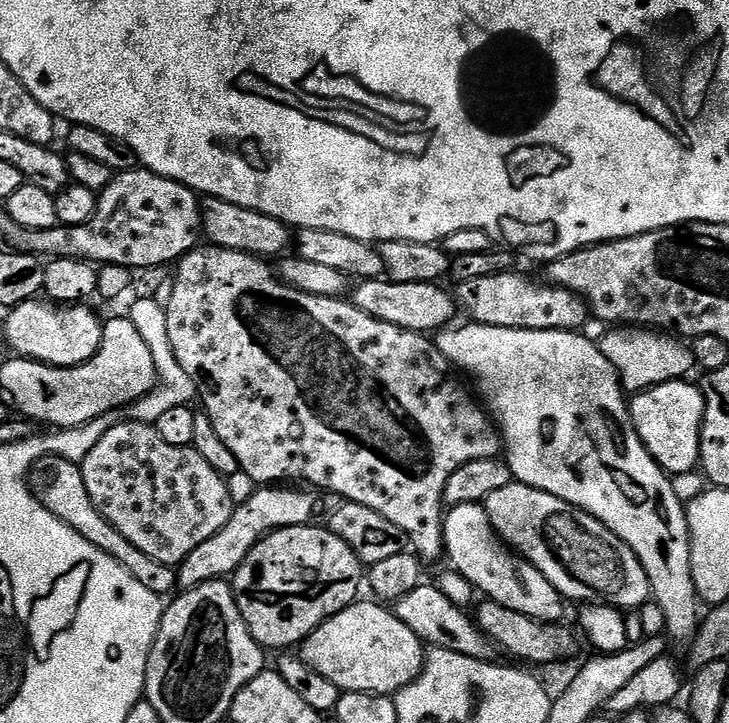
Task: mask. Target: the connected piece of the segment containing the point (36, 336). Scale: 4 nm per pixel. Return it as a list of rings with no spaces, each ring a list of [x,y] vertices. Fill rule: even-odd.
[[[40,298],[27,300],[5,315],[4,332],[17,357],[39,360],[53,368],[76,368],[94,358],[104,337],[102,320],[92,312],[80,311],[84,310],[69,310]]]

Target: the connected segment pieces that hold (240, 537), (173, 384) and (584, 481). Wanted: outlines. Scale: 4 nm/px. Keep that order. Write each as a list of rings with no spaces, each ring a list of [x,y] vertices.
[[[260,486],[243,501],[244,504],[233,511],[230,522],[214,534],[214,538],[202,542],[192,553],[178,565],[178,584],[181,589],[197,588],[211,580],[231,577],[242,566],[252,547],[268,533],[277,528],[302,526],[313,523],[312,515],[316,512],[316,500],[313,493],[299,492],[296,486]]]
[[[168,276],[159,284],[156,296],[160,300],[160,304],[156,300],[136,300],[133,302],[132,312],[130,312],[130,319],[134,322],[134,326],[138,326],[138,334],[142,334],[142,342],[146,342],[146,346],[150,346],[150,354],[154,354],[156,363],[156,379],[158,381],[156,387],[147,392],[142,399],[135,401],[129,407],[132,409],[126,413],[127,419],[137,420],[143,424],[155,424],[158,418],[162,418],[162,414],[174,410],[174,406],[191,405],[197,395],[192,379],[186,374],[186,370],[182,370],[178,358],[174,358],[174,346],[170,346],[170,334],[166,330],[164,304],[167,304],[173,293],[173,282],[174,278]]]
[[[471,322],[465,325],[465,328],[452,326],[437,331],[434,343],[453,366],[465,368],[476,379],[475,391],[502,433],[506,463],[513,477],[519,483],[554,494],[590,513],[615,536],[622,538],[622,542],[634,550],[638,562],[642,562],[642,570],[646,570],[652,587],[651,599],[660,607],[664,624],[672,631],[673,638],[691,641],[702,619],[702,601],[696,595],[690,566],[686,504],[674,494],[669,473],[646,450],[632,421],[629,401],[626,396],[624,400],[624,392],[620,389],[620,380],[628,393],[635,394],[666,381],[687,377],[696,365],[691,345],[673,333],[643,326],[611,329],[599,348],[594,341],[580,336],[584,334],[579,331],[510,330]]]

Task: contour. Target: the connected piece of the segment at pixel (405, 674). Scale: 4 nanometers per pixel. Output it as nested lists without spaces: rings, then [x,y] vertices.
[[[357,602],[334,614],[310,633],[302,645],[308,665],[322,678],[330,678],[341,692],[369,692],[392,696],[416,683],[424,668],[426,645],[383,603]]]

